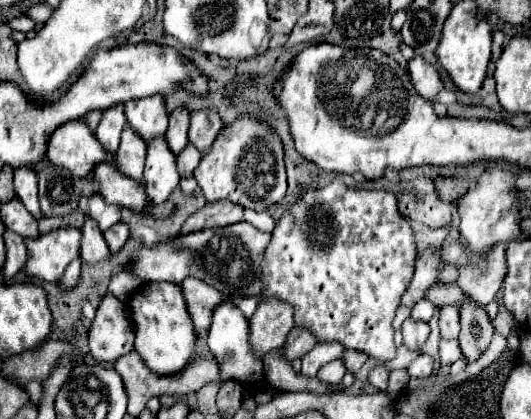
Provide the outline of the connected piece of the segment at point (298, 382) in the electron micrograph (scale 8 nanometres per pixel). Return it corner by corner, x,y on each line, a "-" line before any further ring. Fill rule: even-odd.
284,348
272,350
268,352
262,362
264,362
264,370
266,370
266,380
274,390
280,392
300,392
300,390
308,390
317,394
323,394
329,389
339,392
342,384
323,383
315,378
304,378
299,372
294,372
290,362
284,358

